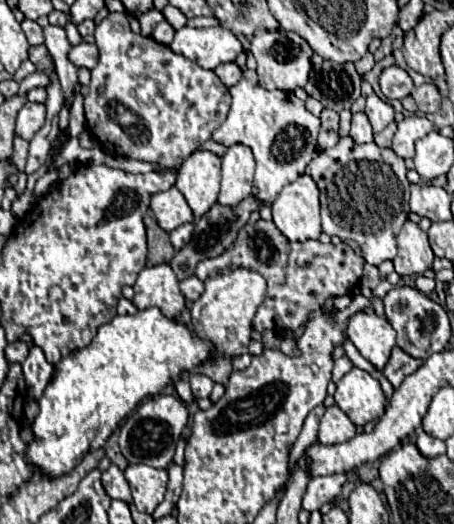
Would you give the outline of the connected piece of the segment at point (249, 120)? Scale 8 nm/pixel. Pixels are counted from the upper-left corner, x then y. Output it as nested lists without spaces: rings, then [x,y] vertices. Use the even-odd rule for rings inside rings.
[[[244,71],[242,79],[230,87],[232,107],[226,121],[212,133],[212,139],[222,145],[248,145],[254,153],[258,175],[254,175],[256,197],[270,205],[284,185],[296,181],[308,167],[308,163],[320,153],[318,131],[320,119],[312,115],[304,101],[292,91],[266,91],[258,85],[256,71]],[[280,135],[280,147],[278,147]]]

